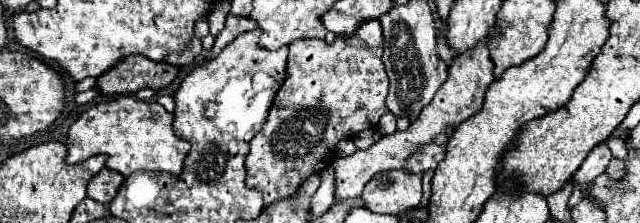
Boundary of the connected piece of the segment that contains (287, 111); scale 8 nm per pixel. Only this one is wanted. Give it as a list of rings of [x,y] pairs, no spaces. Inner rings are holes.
[[[365,20],[353,36],[337,36],[333,44],[303,38],[289,46],[287,78],[275,94],[267,122],[251,140],[251,152],[245,160],[247,186],[263,192],[265,206],[293,196],[305,178],[329,168],[339,140],[375,128],[379,118],[389,112],[385,106],[389,78],[381,56],[379,20]]]

